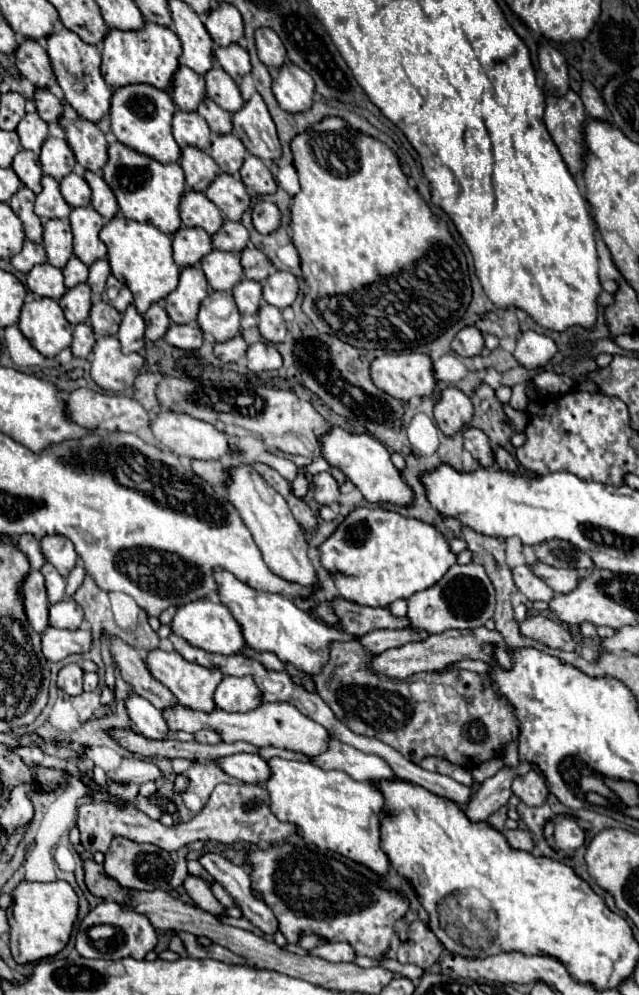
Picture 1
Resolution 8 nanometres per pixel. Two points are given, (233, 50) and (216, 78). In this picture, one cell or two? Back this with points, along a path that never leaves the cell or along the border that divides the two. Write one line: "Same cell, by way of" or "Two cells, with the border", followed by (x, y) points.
Two cells, with the border (214, 64), (220, 65), (232, 77), (232, 80), (234, 80), (235, 83), (237, 83)

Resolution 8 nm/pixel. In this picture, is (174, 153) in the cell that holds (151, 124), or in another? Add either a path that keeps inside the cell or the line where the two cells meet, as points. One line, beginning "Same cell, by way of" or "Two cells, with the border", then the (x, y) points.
Same cell, by way of (165, 130)

